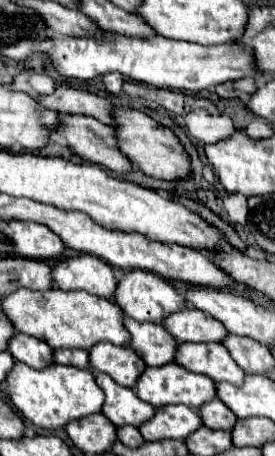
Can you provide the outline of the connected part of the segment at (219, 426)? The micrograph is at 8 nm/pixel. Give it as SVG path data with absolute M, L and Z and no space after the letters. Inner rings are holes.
M218 398L204 404L200 408L200 416L204 416L204 426L212 430L226 430L226 432L230 432L238 420L236 414L228 410L228 406L224 406L224 402L220 402Z

